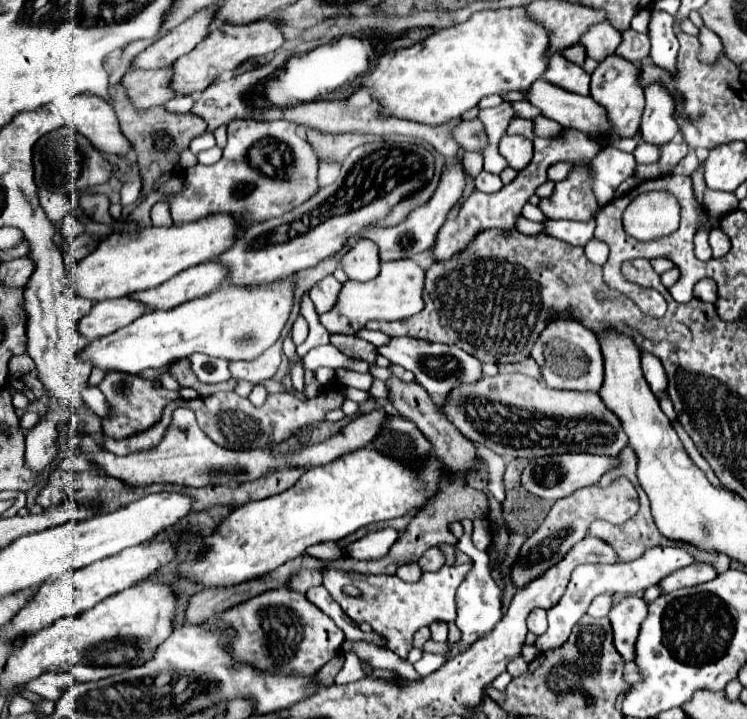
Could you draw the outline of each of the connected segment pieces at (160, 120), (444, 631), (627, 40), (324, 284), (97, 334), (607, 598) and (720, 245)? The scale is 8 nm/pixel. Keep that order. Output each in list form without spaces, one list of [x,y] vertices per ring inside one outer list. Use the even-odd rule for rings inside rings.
[[[117,86],[107,100],[121,124],[121,132],[123,136],[135,146],[137,152],[137,162],[139,162],[139,170],[141,170],[141,178],[143,178],[143,196],[147,196],[153,190],[153,182],[159,180],[163,174],[167,174],[169,170],[173,170],[179,162],[179,154],[189,148],[189,142],[203,134],[207,130],[207,124],[203,122],[203,118],[195,116],[195,114],[173,114],[167,112],[163,106],[153,106],[147,108],[145,112],[137,112],[137,108],[133,106],[133,102],[127,96],[127,90],[123,86]]]
[[[434,622],[429,626],[431,639],[437,642],[446,642],[448,638],[448,624],[445,622]]]
[[[627,30],[621,46],[615,50],[617,56],[629,60],[629,62],[641,62],[649,54],[649,42],[647,34],[639,34],[635,30]]]
[[[335,276],[323,278],[323,280],[311,290],[311,294],[309,294],[311,300],[313,300],[313,304],[315,304],[317,314],[325,314],[325,312],[333,310],[339,292],[341,292],[341,284],[335,280]]]
[[[115,298],[111,302],[97,302],[91,308],[91,314],[81,318],[81,332],[89,340],[103,338],[115,330],[131,324],[135,318],[147,314],[149,308],[143,302],[127,298]]]
[[[603,594],[599,598],[595,598],[595,602],[589,606],[589,612],[593,618],[603,618],[607,616],[607,612],[610,612],[612,608],[612,594]]]
[[[713,228],[709,235],[709,246],[713,250],[713,258],[721,258],[731,249],[731,242],[720,228]]]

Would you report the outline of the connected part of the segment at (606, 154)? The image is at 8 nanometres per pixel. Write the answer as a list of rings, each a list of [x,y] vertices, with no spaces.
[[[605,146],[591,162],[589,172],[593,180],[593,191],[600,205],[609,203],[619,186],[633,174],[635,158],[633,154]]]

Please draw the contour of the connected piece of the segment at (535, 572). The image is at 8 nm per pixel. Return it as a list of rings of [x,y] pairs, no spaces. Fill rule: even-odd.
[[[619,478],[615,480],[611,486],[601,488],[601,486],[589,486],[583,490],[577,490],[575,494],[561,498],[553,504],[551,512],[547,514],[545,522],[537,528],[537,532],[527,538],[527,542],[521,548],[521,558],[515,564],[511,578],[513,584],[517,588],[523,588],[527,582],[531,582],[531,578],[537,578],[539,574],[543,574],[543,570],[547,570],[547,566],[553,566],[555,562],[559,562],[563,558],[563,554],[567,554],[567,550],[571,550],[571,546],[579,540],[585,538],[589,524],[597,518],[613,522],[613,524],[623,524],[629,518],[633,518],[639,510],[639,500],[637,500],[637,492],[633,488],[633,484],[627,478]]]

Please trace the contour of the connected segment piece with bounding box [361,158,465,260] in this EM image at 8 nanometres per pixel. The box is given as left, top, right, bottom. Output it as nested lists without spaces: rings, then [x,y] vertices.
[[[453,158],[451,162],[447,162],[443,174],[441,174],[441,182],[433,194],[433,198],[415,208],[405,222],[397,224],[395,228],[379,228],[379,226],[367,226],[361,234],[369,240],[375,240],[375,244],[379,246],[381,250],[381,260],[401,260],[401,258],[413,258],[415,254],[431,248],[435,244],[435,238],[437,238],[437,232],[439,228],[443,226],[449,210],[455,206],[455,202],[461,198],[463,194],[463,188],[465,188],[465,174],[463,174],[463,168],[461,168],[461,158]]]

